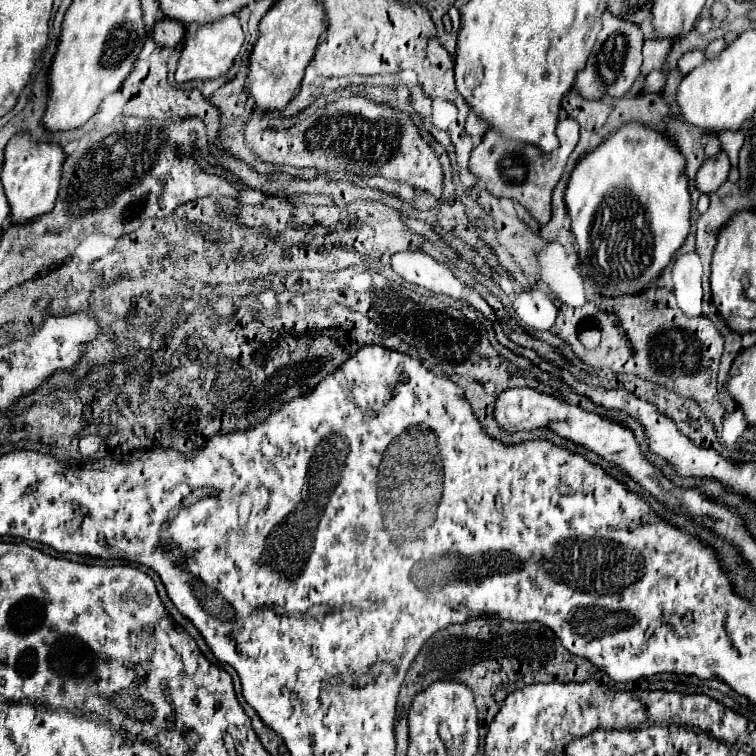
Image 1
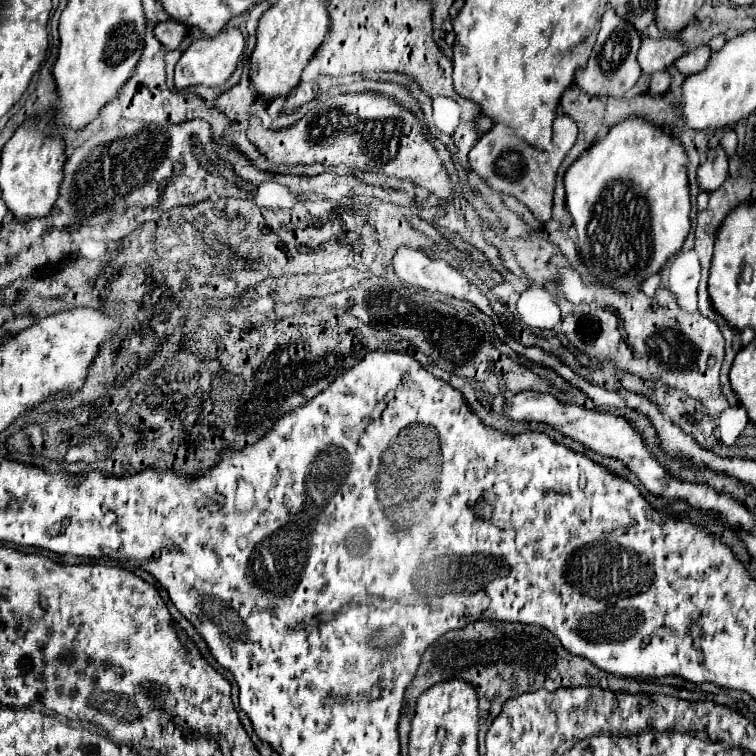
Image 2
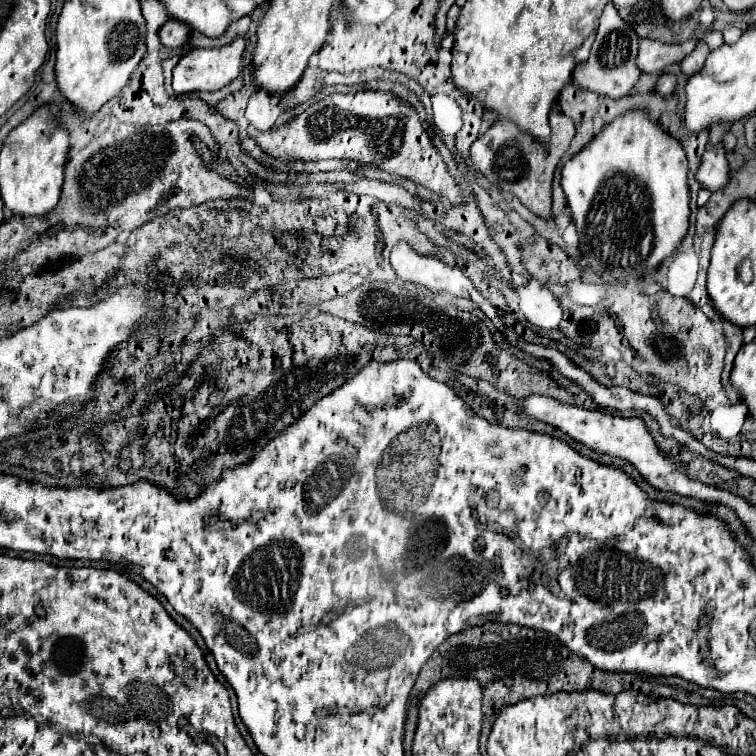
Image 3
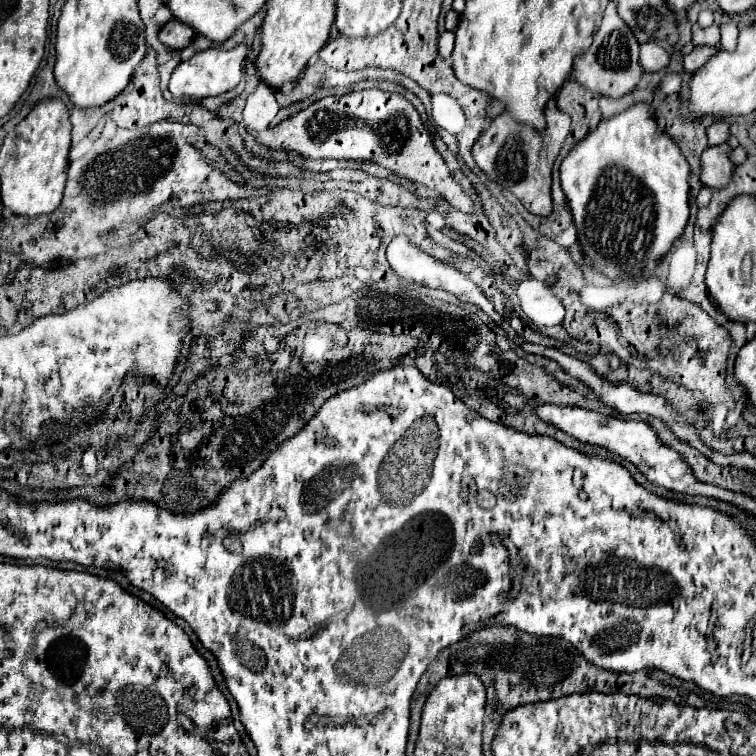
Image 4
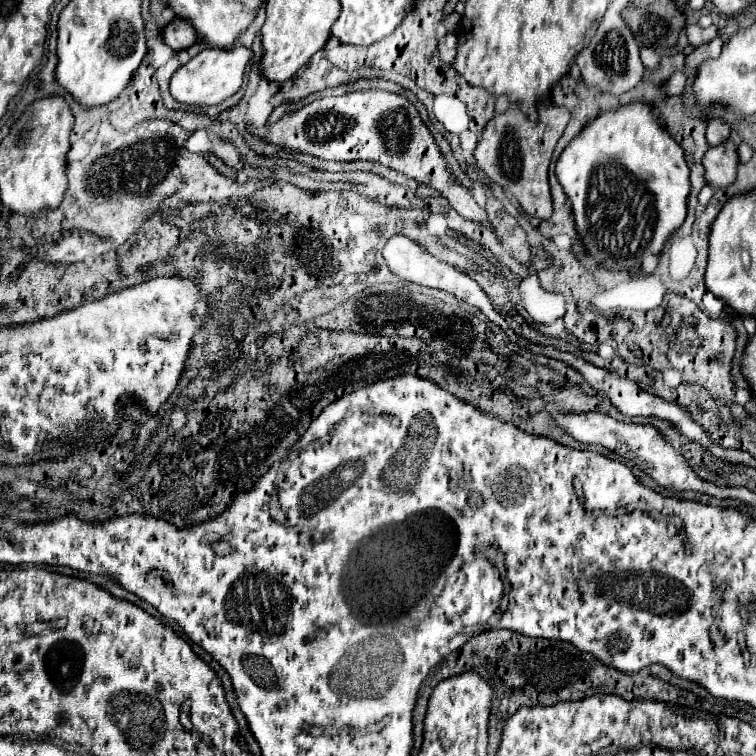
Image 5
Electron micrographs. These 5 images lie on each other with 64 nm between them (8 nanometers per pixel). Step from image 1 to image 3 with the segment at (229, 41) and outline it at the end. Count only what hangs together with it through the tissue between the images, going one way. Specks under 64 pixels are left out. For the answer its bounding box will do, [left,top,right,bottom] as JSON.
[172,38,246,94]

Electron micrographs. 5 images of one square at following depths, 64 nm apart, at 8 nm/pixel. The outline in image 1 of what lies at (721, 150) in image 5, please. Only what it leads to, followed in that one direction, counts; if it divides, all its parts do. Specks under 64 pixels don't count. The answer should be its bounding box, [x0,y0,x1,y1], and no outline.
[696,152,730,194]

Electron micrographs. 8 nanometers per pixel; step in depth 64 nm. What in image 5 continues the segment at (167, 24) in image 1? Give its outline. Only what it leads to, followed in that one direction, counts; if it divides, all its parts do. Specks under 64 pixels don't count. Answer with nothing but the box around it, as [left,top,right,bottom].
[162,18,196,50]

